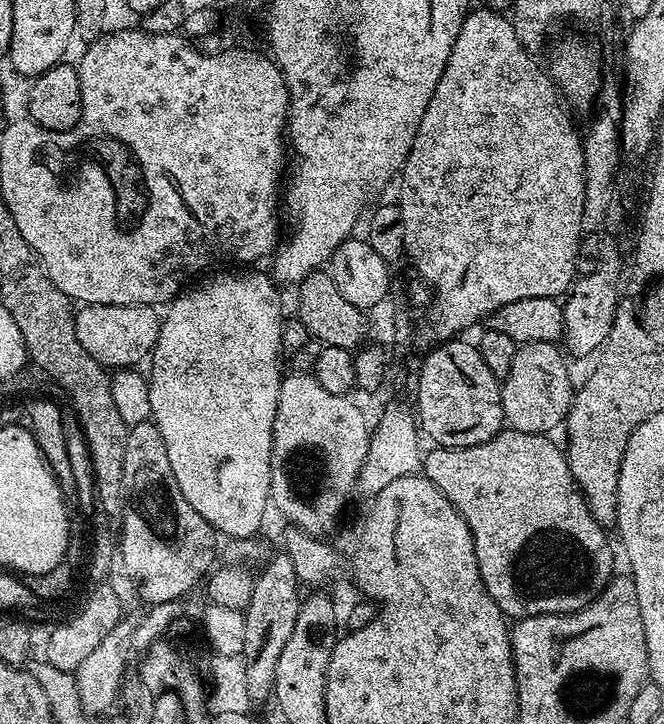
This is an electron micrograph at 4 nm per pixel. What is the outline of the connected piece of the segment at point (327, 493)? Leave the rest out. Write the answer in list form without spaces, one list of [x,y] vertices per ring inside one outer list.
[[[288,374],[280,381],[278,410],[274,414],[274,434],[272,435],[272,490],[271,503],[288,519],[294,528],[301,528],[313,538],[324,538],[332,528],[348,500],[352,488],[357,487],[362,462],[366,458],[369,421],[364,421],[358,405],[348,396],[330,394],[323,386],[318,386],[311,374]]]

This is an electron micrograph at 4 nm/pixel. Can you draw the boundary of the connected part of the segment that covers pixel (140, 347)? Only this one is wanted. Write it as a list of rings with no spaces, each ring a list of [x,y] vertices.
[[[86,304],[76,312],[76,333],[86,354],[104,361],[108,369],[128,370],[151,357],[161,319],[161,313],[146,304]]]

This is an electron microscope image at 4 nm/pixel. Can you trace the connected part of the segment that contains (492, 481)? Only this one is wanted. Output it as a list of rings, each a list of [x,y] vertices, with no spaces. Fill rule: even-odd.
[[[502,430],[490,442],[482,442],[478,446],[469,448],[442,448],[433,447],[432,453],[425,455],[422,460],[423,475],[428,477],[442,494],[453,504],[462,514],[462,518],[470,526],[470,534],[474,538],[474,553],[478,558],[478,570],[484,583],[484,588],[494,598],[494,602],[504,611],[505,617],[519,618],[522,616],[565,616],[571,612],[582,610],[591,600],[600,595],[609,580],[614,575],[612,569],[612,548],[608,545],[609,533],[601,527],[588,509],[588,502],[584,495],[580,493],[580,488],[576,484],[576,479],[570,474],[568,457],[558,445],[552,441],[553,437],[548,434],[538,432],[514,432]]]

